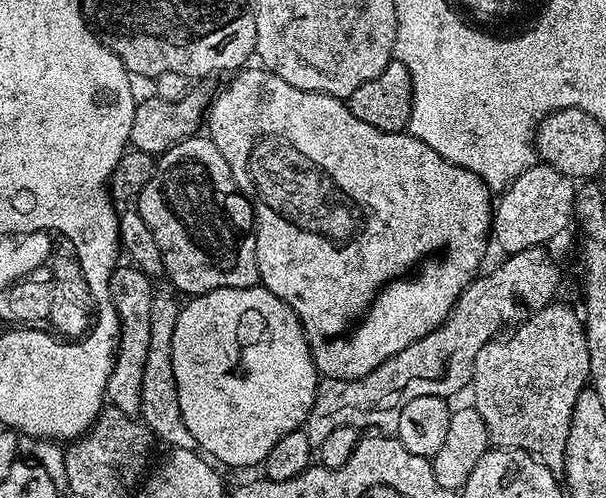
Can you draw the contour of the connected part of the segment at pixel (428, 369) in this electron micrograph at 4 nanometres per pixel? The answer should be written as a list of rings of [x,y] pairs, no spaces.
[[[542,247],[524,249],[521,253],[508,255],[504,259],[505,262],[490,275],[485,273],[478,275],[460,294],[451,312],[436,329],[421,337],[415,344],[403,348],[403,352],[383,360],[383,364],[370,370],[367,376],[355,380],[322,377],[317,383],[309,421],[303,427],[309,434],[309,443],[315,448],[321,447],[323,440],[327,440],[327,435],[335,432],[335,428],[355,428],[359,432],[369,432],[374,426],[377,429],[374,431],[382,435],[396,435],[399,428],[399,412],[403,412],[403,408],[407,408],[407,404],[416,397],[439,395],[452,398],[451,396],[464,387],[466,389],[472,383],[475,356],[479,349],[492,341],[501,332],[499,330],[504,324],[520,325],[535,312],[550,305],[557,296],[555,294],[559,286],[559,270],[546,252],[547,250]]]

